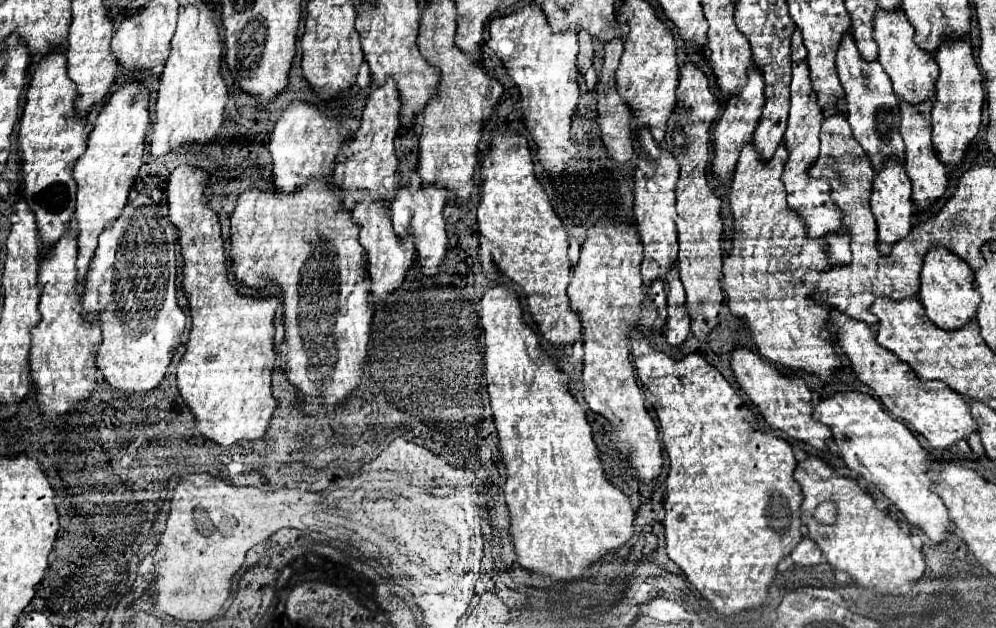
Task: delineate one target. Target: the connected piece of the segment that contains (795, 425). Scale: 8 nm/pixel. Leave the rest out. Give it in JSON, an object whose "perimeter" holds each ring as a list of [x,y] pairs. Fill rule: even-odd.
{"perimeter":[[[736,347],[732,351],[732,371],[736,375],[738,385],[750,395],[752,403],[758,405],[760,413],[764,415],[766,423],[774,429],[782,429],[788,433],[788,437],[804,441],[814,445],[816,449],[826,449],[826,439],[832,435],[830,429],[822,423],[818,423],[812,417],[812,401],[810,401],[810,389],[806,387],[802,377],[796,375],[784,375],[776,369],[776,365],[758,353],[750,351],[748,347]]]}

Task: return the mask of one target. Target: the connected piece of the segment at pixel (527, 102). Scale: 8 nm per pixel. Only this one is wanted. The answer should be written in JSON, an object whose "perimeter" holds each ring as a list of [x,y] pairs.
{"perimeter":[[[528,3],[506,17],[490,21],[490,49],[502,59],[510,77],[520,89],[522,117],[526,129],[538,145],[538,159],[552,177],[566,171],[566,163],[576,155],[576,143],[570,137],[570,117],[578,105],[578,39],[574,27],[554,31],[538,3]]]}

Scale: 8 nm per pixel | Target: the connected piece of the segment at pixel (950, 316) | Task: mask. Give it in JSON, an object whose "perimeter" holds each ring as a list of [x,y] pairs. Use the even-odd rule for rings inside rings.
{"perimeter":[[[942,245],[930,247],[928,253],[924,255],[920,273],[920,291],[918,291],[918,299],[922,301],[928,319],[938,327],[948,327],[948,329],[958,329],[970,319],[974,319],[978,307],[978,293],[972,287],[972,279],[974,271],[964,259],[950,253],[950,249]]]}

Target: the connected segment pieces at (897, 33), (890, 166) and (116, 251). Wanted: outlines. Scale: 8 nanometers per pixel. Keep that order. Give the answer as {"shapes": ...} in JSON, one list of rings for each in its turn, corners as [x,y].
{"shapes":[[[[876,9],[874,13],[874,41],[878,43],[878,61],[892,79],[894,93],[908,103],[922,103],[934,97],[934,83],[938,79],[938,65],[934,53],[924,51],[914,41],[914,27],[902,9]]],[[[888,157],[882,167],[876,171],[874,181],[872,181],[872,197],[870,197],[870,207],[872,213],[876,217],[876,225],[878,225],[878,249],[882,249],[882,253],[890,253],[890,245],[894,245],[898,239],[906,237],[910,227],[912,227],[912,219],[914,219],[914,201],[912,201],[912,183],[906,175],[906,167],[900,159]]],[[[132,187],[122,215],[102,231],[98,249],[90,261],[82,303],[86,311],[98,311],[102,327],[102,343],[96,355],[96,367],[112,387],[122,389],[124,393],[142,393],[154,389],[166,375],[172,353],[180,345],[180,337],[186,327],[186,307],[180,307],[178,303],[176,245],[178,229],[170,223],[164,207],[156,205],[150,197],[140,195],[136,187]]]]}

